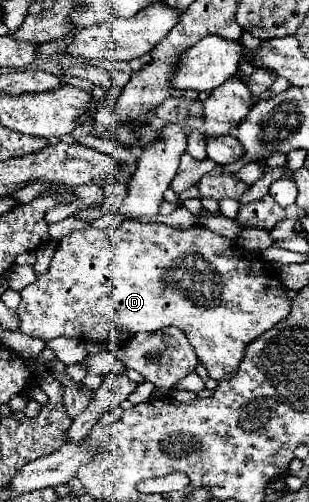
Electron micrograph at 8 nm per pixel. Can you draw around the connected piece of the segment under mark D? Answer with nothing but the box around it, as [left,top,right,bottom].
[16,221,290,379]

